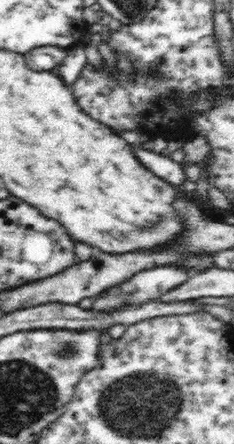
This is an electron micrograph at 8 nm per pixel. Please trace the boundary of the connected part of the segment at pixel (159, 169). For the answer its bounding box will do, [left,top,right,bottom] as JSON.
[132,145,187,190]

